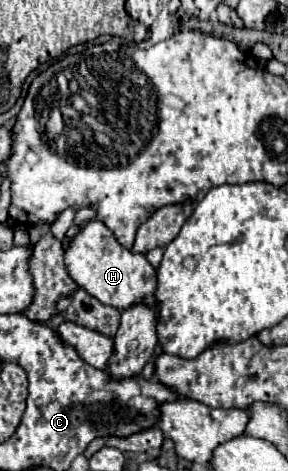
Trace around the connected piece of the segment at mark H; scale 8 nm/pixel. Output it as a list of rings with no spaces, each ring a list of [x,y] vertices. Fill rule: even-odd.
[[[92,218],[80,226],[80,232],[72,236],[70,244],[64,250],[64,264],[74,282],[106,306],[114,306],[118,310],[130,308],[140,302],[146,302],[152,308],[156,306],[154,268],[150,266],[144,254],[132,254],[130,250],[122,248],[114,234],[100,220]]]

